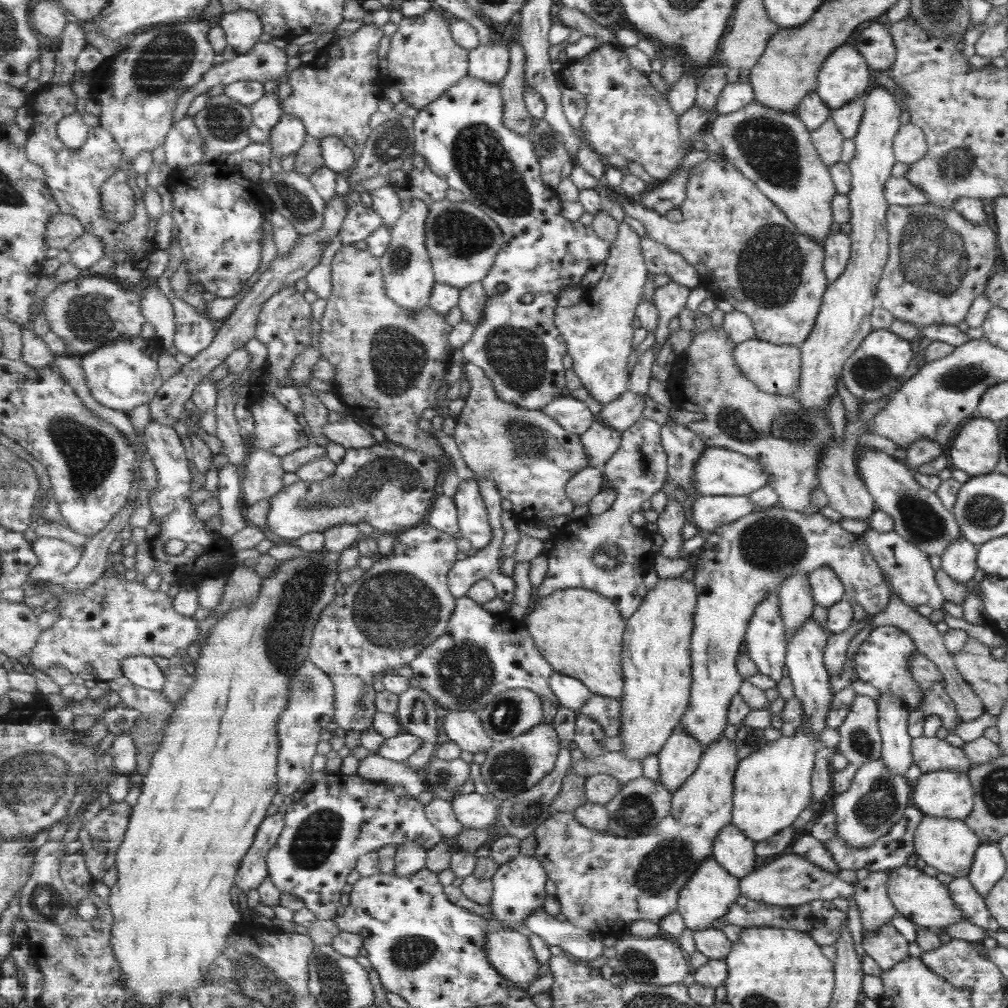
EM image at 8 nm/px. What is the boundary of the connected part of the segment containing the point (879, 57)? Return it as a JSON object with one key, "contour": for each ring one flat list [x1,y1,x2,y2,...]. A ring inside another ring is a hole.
{"contour":[[870,22,868,28,864,28,856,38,854,48,862,54,868,66,874,70,890,71,896,48,887,25]]}

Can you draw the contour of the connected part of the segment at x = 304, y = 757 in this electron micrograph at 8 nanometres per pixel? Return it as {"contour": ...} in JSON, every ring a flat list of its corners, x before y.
{"contour":[[308,659,294,671,293,694,290,695,290,707,282,713,278,723,278,732,281,733,281,764,278,767,279,792,292,796,300,790,304,782,314,772,314,756,318,754,318,744,322,740,322,732,326,726,335,722,337,715,337,688,329,672,320,668,315,661]]}

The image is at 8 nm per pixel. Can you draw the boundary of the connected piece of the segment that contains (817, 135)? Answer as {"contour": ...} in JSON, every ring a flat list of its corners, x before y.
{"contour":[[831,118,827,119,820,128,811,132,811,140,820,160,827,167,841,161,844,136,836,129]]}

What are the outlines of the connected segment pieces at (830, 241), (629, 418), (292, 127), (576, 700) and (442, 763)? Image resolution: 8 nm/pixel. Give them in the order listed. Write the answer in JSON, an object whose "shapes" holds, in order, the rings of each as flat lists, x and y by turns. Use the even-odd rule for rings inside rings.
{"shapes":[[[840,232,830,233,824,240,824,272,831,283,846,270,851,254,850,235]],[[630,390,621,399,614,403,604,405,602,420,610,424,612,428,626,432,630,430,642,417,646,409,645,398]],[[285,114,270,136,272,154,284,160,286,156,297,154,305,147,309,132,303,120,300,120,298,116]],[[555,671,551,678,551,687,561,700,561,704,576,711,583,710,594,696,593,690,578,677]],[[435,757,424,774,431,784,445,785,450,790,456,790,472,778,472,768,462,758,444,760]]]}

